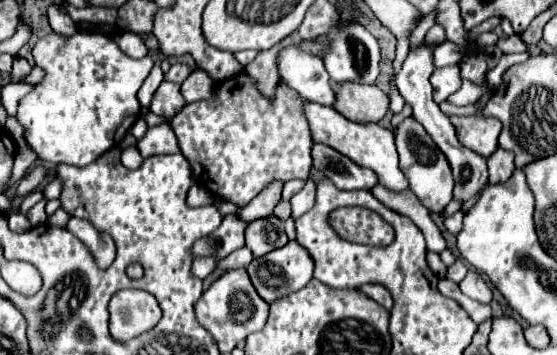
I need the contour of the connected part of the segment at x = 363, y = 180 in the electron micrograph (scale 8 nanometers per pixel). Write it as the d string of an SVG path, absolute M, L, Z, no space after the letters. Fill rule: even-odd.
M323 144L313 146L313 166L339 190L371 190L375 184L379 184L371 168L357 166L337 150Z

